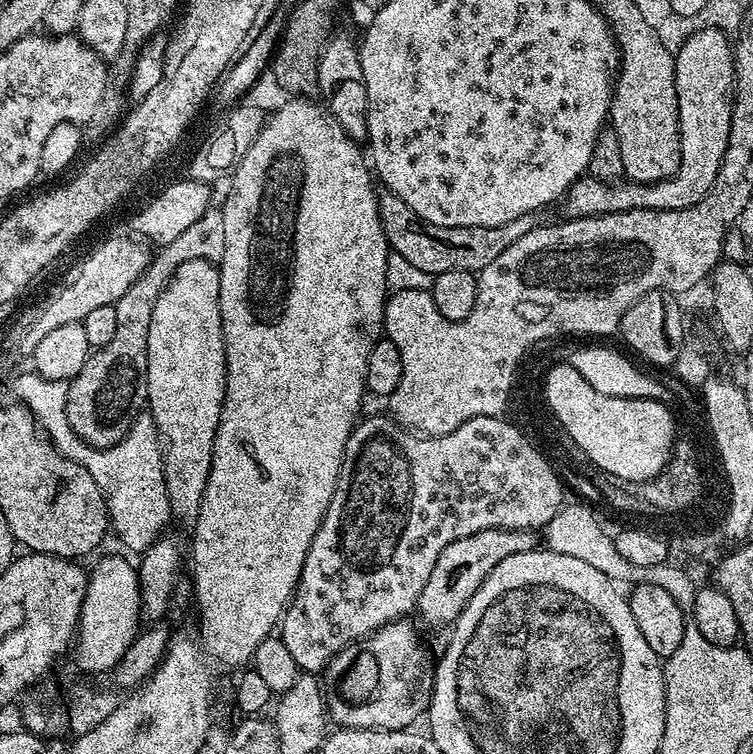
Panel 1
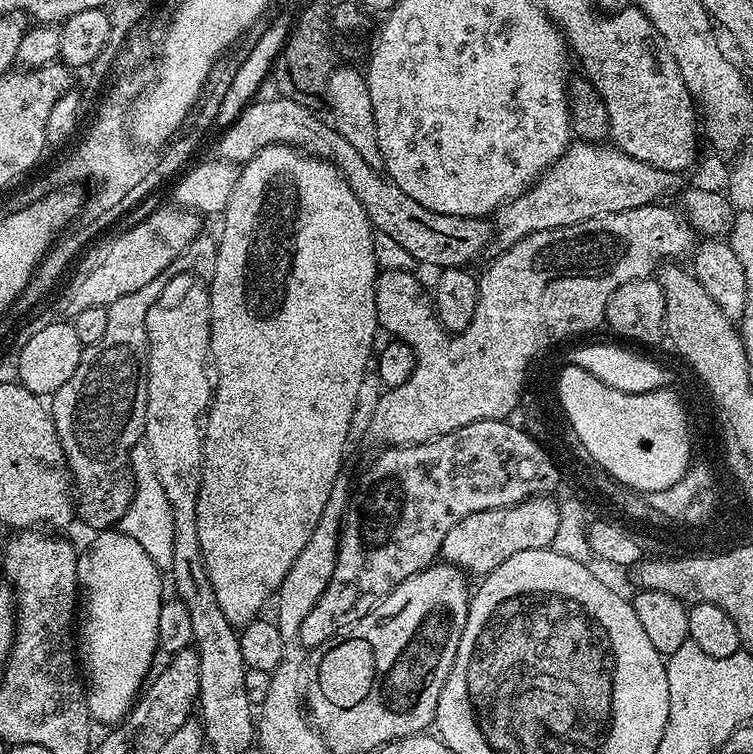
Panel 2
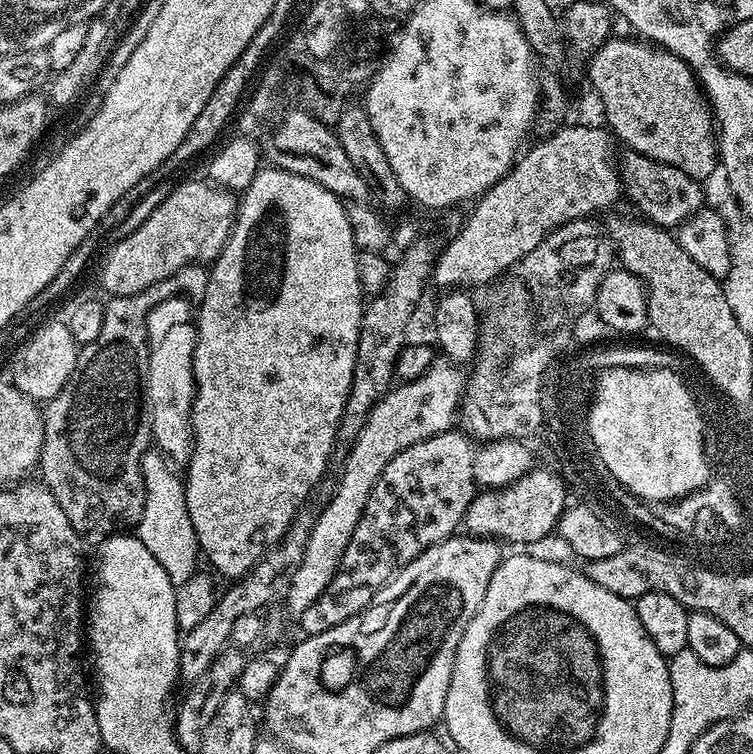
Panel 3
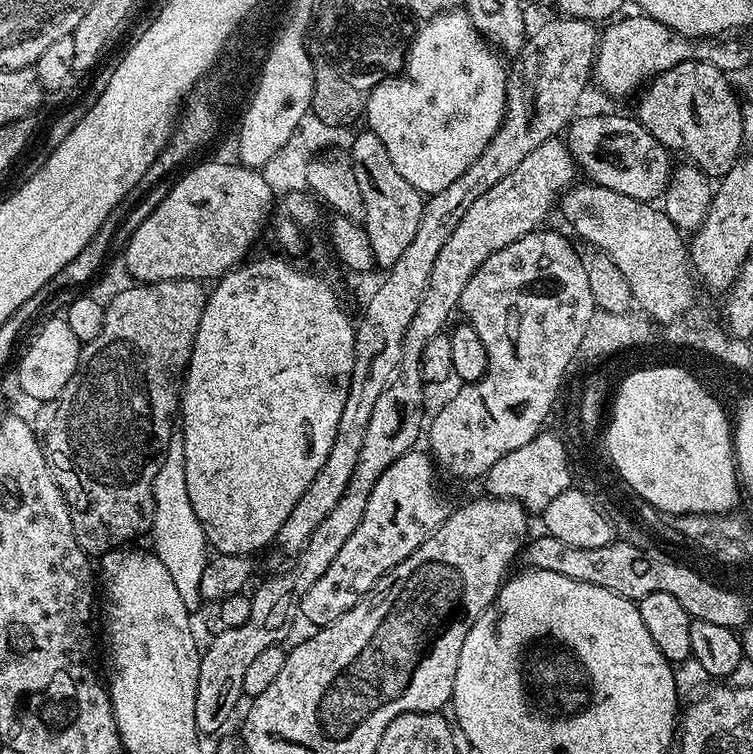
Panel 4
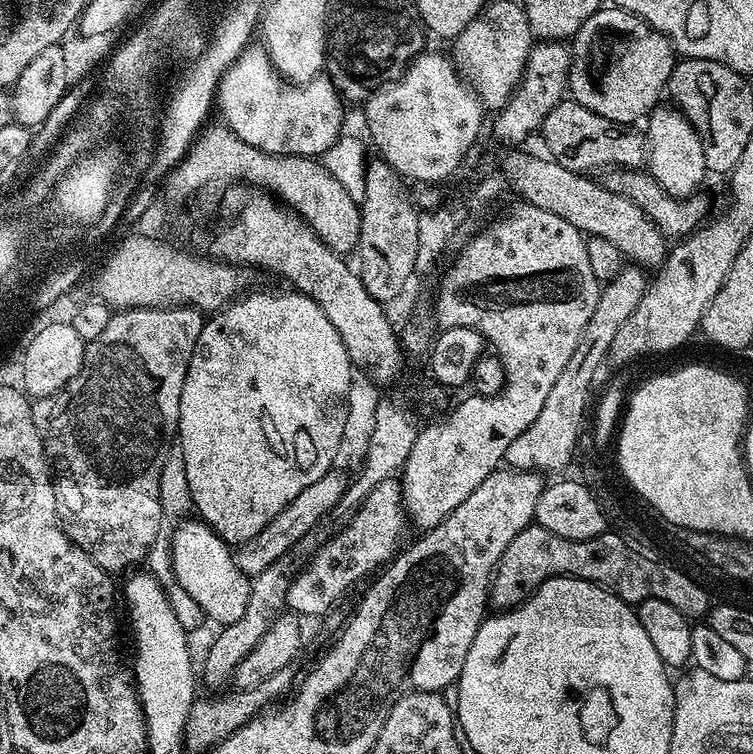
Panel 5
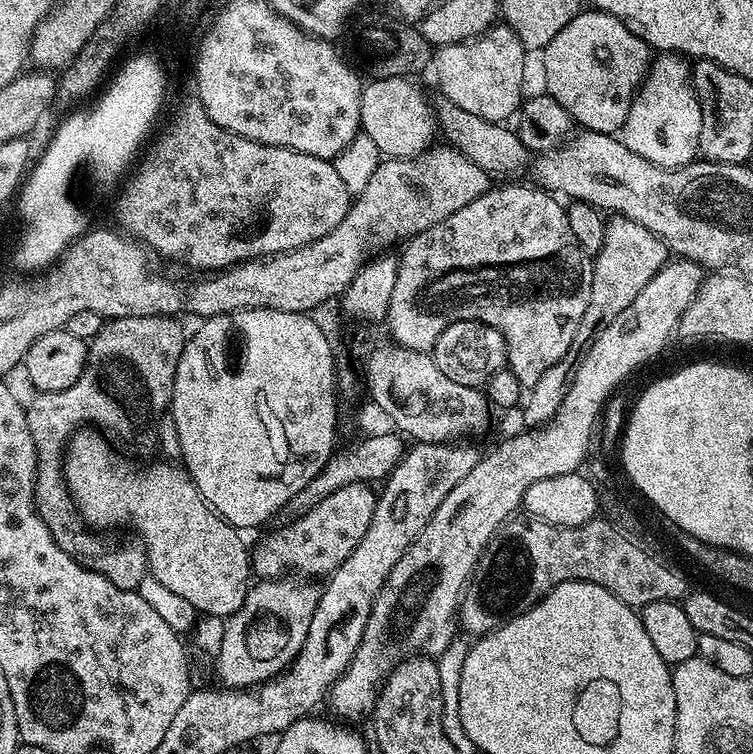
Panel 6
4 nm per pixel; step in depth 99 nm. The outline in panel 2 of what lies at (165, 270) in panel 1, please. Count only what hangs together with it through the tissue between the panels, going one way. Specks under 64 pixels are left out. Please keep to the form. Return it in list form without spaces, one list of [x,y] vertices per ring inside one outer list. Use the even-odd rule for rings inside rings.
[[[201,234],[186,246],[186,250],[167,272],[146,282],[142,290],[125,294],[118,302],[109,304],[106,334],[99,342],[87,345],[78,362],[78,370],[50,397],[52,420],[62,442],[68,471],[74,481],[74,512],[92,527],[108,530],[119,525],[132,501],[136,481],[132,478],[132,448],[141,443],[146,422],[148,393],[148,335],[146,314],[162,294],[169,276],[183,272],[212,277],[218,258],[215,235]]]

